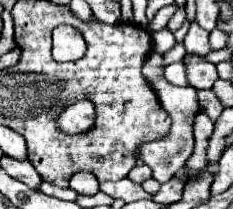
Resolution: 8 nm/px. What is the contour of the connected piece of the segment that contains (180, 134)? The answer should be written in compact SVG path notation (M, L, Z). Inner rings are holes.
M152 51L144 63L144 77L150 81L152 89L156 91L160 103L164 103L164 111L170 115L172 119L172 127L170 127L170 133L164 135L162 139L156 139L156 141L150 141L150 143L144 143L140 145L140 149L136 151L138 159L141 159L152 167L152 175L156 181L164 183L168 179L174 177L176 169L180 169L186 159L192 155L192 149L194 149L194 137L192 137L192 125L194 125L194 117L196 113L200 111L198 107L198 99L196 99L196 89L194 87L174 87L170 85L164 75L162 75L162 55Z

